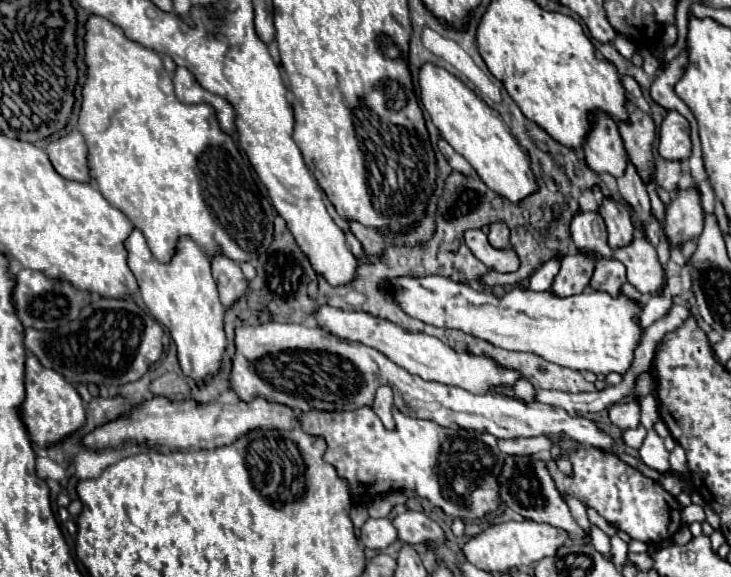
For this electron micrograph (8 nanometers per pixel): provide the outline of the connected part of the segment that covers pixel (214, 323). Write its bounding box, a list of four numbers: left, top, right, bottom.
[124,228,226,384]

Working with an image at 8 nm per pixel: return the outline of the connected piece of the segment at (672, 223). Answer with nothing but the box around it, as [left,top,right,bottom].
[664,186,704,246]

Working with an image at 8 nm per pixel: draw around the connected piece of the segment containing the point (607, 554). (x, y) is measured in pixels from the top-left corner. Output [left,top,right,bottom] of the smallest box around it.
[590,526,612,558]

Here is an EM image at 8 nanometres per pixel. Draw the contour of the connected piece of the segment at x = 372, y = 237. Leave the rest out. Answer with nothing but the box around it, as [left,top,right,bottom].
[348,222,384,256]

